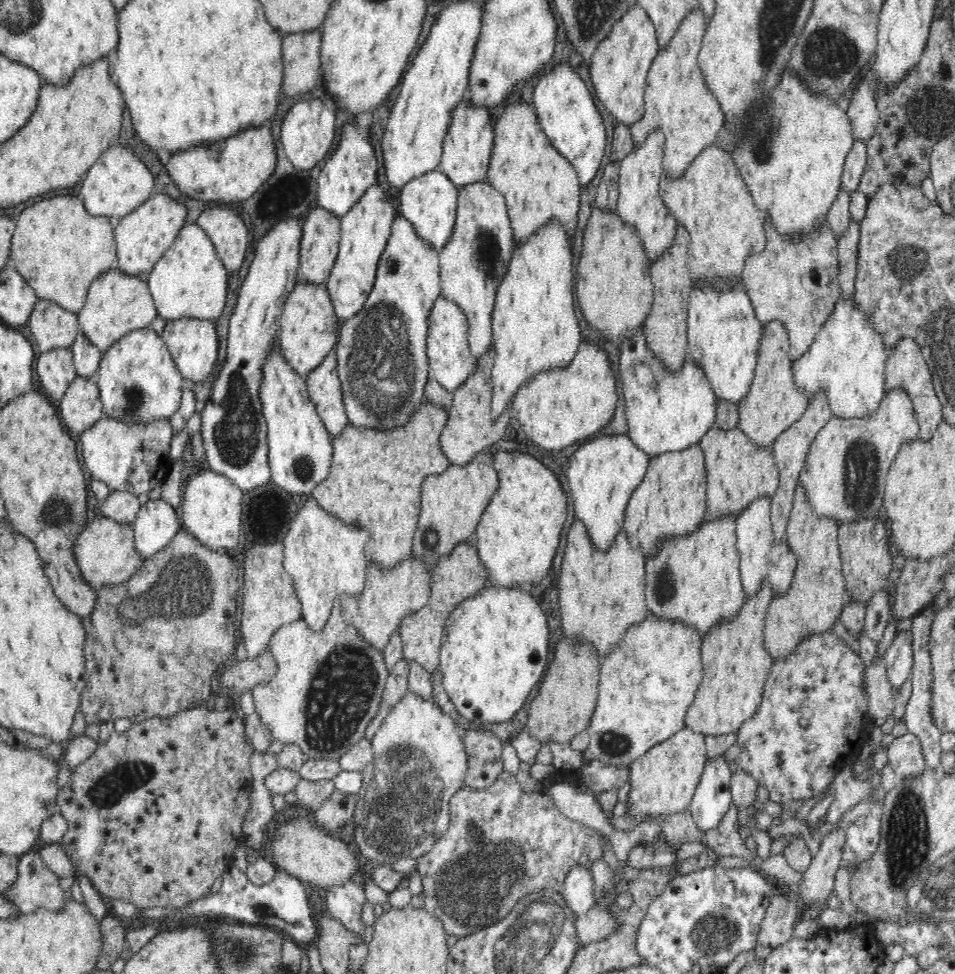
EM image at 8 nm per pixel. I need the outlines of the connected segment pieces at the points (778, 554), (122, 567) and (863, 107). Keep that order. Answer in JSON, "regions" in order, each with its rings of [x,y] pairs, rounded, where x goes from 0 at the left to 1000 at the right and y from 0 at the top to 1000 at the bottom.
{"regions":[[[[798,509],[785,515],[770,532],[772,564],[775,572],[775,591],[780,607],[780,613],[790,613],[798,598],[803,598],[809,610],[823,610],[835,581],[832,567],[822,556],[814,556],[810,552],[807,537],[807,512]]],[[[111,530],[85,544],[77,555],[76,569],[87,594],[101,607],[110,600],[131,599],[153,578],[141,564],[139,539],[126,538]]],[[[903,81],[894,89],[887,118],[892,128],[893,144],[908,147],[915,140],[919,130],[918,102],[909,82]]]]}

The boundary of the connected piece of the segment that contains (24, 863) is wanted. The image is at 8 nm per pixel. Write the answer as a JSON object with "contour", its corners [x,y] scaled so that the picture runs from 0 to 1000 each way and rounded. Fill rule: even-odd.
{"contour":[[[32,875],[21,879],[16,910],[2,921],[15,927],[22,938],[38,936],[38,932],[61,936],[69,926],[69,916],[63,911],[62,900],[48,890],[42,876]]]}

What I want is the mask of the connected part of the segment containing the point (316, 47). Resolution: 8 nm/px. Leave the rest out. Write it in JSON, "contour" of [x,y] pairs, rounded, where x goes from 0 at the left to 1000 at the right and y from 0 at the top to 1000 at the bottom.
{"contour":[[[334,28],[325,33],[295,36],[294,99],[299,102],[318,99],[336,84],[336,33]]]}

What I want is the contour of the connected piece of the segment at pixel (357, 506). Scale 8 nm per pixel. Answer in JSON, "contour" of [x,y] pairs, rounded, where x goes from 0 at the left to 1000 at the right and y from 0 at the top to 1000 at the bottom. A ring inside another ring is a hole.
{"contour":[[[444,412],[431,425],[427,435],[419,439],[392,444],[390,439],[387,441],[373,439],[364,433],[354,448],[347,450],[349,472],[346,486],[335,497],[332,497],[326,509],[341,526],[346,527],[346,530],[353,530],[360,538],[379,540],[386,546],[386,554],[382,563],[386,579],[391,577],[401,585],[408,585],[427,573],[441,523],[442,493],[450,487],[465,486],[472,478],[461,458],[461,448],[467,437],[469,426],[469,421],[466,419]]]}

